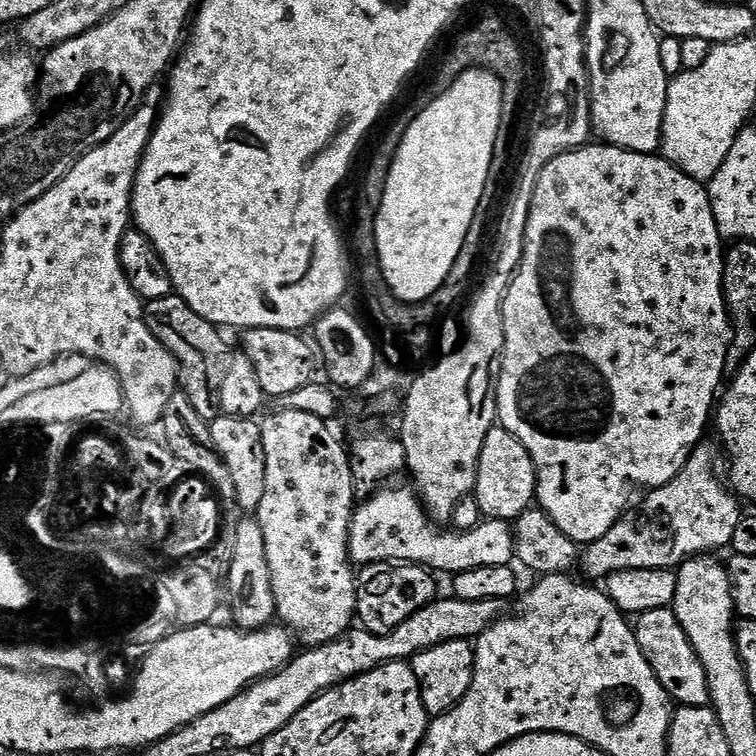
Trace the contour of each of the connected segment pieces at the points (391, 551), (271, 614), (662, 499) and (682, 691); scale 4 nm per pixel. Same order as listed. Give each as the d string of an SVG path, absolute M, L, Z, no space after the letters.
M385 486L379 492L371 493L365 499L368 501L364 505L361 503L352 513L352 522L348 526L348 554L353 565L403 562L419 564L436 574L441 574L440 572L455 574L466 570L478 570L482 566L509 566L517 559L515 534L509 521L488 518L478 527L465 532L459 530L436 532L437 525L428 515L419 495L411 487L408 487L409 489L392 487Z
M244 518L232 535L232 561L228 564L226 600L232 603L235 627L241 630L267 628L277 619L274 590L270 586L270 566L266 562L266 538L254 518Z
M701 442L688 455L686 466L682 466L679 474L660 488L653 488L647 493L644 505L637 512L629 511L621 516L620 521L602 538L583 549L579 557L578 568L585 572L587 579L592 582L607 581L610 574L622 570L642 570L643 568L675 569L694 556L716 554L719 548L727 549L734 538L734 529L738 527L738 518L742 515L741 501L716 477L716 452Z
M671 607L639 613L634 620L634 631L646 662L650 662L650 670L654 670L669 698L686 708L709 707L710 686L706 666L702 666L702 658L698 658L694 646L690 646L690 638L686 638L686 630L682 630Z

